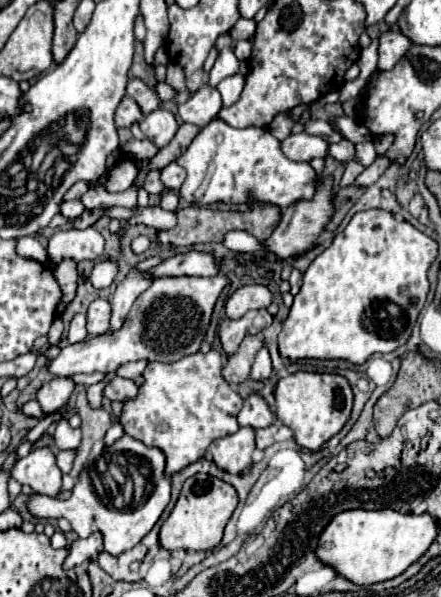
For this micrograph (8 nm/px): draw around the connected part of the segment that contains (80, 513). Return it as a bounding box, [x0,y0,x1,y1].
[29,436,171,556]

